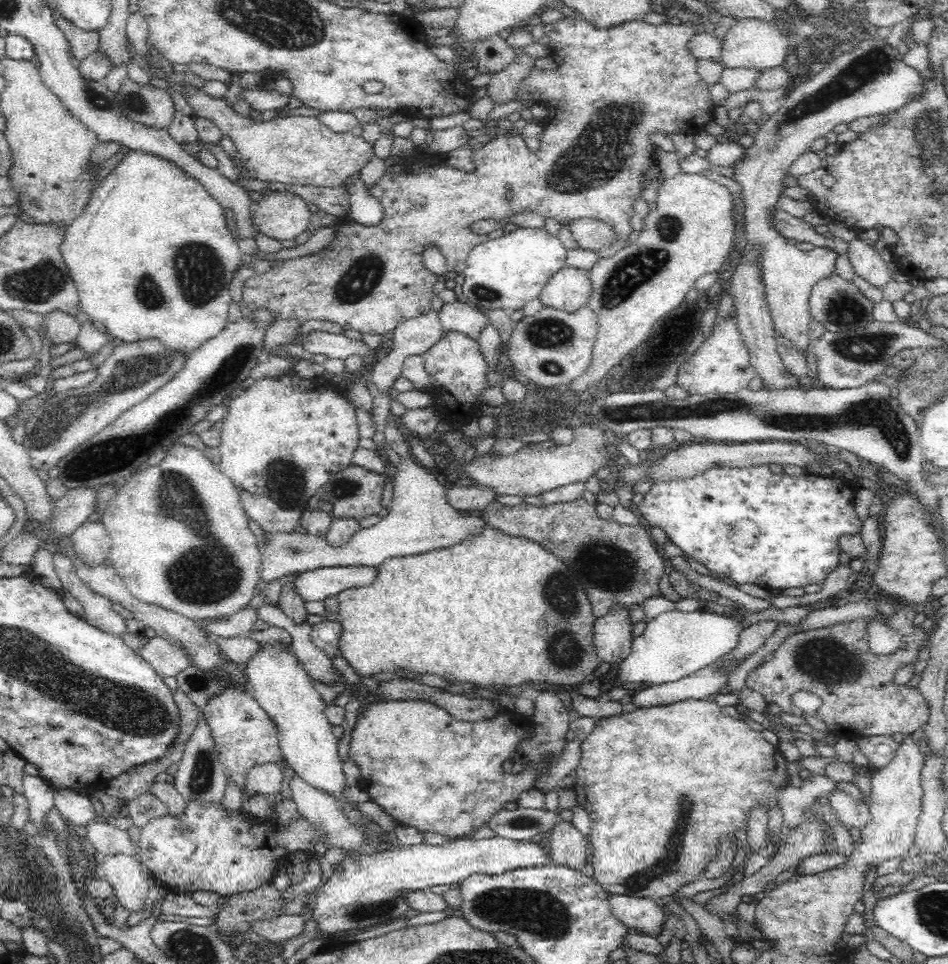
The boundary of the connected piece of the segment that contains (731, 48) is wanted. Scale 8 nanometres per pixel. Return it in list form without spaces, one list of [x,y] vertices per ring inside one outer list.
[[[748,18],[737,21],[722,40],[722,56],[720,65],[726,68],[750,68],[763,71],[782,65],[788,54],[796,33],[790,39],[786,38],[778,28],[760,21],[758,18]]]

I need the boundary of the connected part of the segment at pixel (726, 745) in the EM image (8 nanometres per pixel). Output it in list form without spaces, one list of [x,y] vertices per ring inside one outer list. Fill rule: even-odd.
[[[686,700],[672,701],[666,705],[655,705],[650,708],[638,708],[635,711],[610,716],[596,720],[594,730],[582,741],[580,763],[576,768],[578,781],[575,785],[576,804],[588,811],[591,820],[591,832],[588,836],[591,849],[591,863],[593,864],[595,881],[612,895],[626,895],[633,897],[652,897],[655,901],[664,896],[684,888],[686,884],[700,878],[710,862],[710,856],[716,854],[720,838],[730,838],[735,841],[738,829],[748,823],[750,810],[756,804],[763,804],[767,810],[778,805],[776,792],[787,786],[789,777],[786,771],[786,757],[778,747],[768,743],[761,731],[754,731],[740,719],[724,715],[715,701]]]

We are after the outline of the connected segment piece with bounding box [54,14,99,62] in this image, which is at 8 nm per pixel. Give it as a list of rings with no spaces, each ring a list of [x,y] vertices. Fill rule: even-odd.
[[[58,14],[54,18],[54,23],[65,34],[74,60],[84,61],[91,55],[99,52],[99,35],[96,31],[78,29],[71,23],[68,23],[68,20],[65,20],[62,16],[58,16]]]

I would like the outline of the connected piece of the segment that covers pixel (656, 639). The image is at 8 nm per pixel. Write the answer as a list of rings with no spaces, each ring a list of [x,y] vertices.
[[[676,609],[670,612],[663,612],[647,622],[648,627],[644,634],[633,638],[631,653],[622,660],[617,668],[618,678],[620,678],[620,682],[633,689],[681,680],[685,676],[690,676],[707,666],[711,666],[727,652],[737,648],[741,642],[741,634],[745,631],[742,628],[742,624],[743,619],[736,619],[736,617],[728,615],[708,614],[708,612],[702,612],[701,609],[688,612],[688,614]]]

